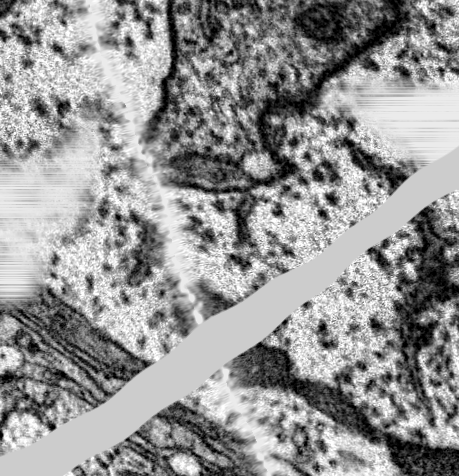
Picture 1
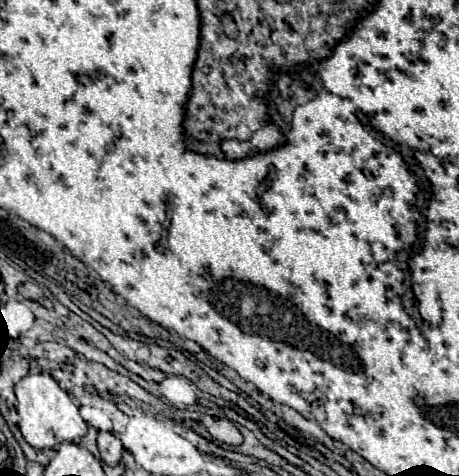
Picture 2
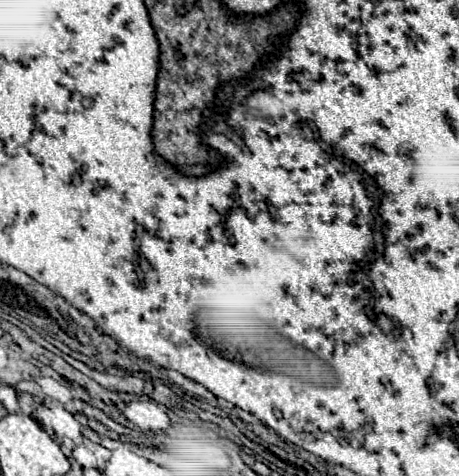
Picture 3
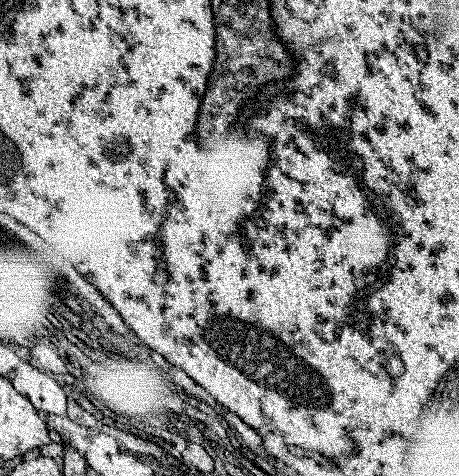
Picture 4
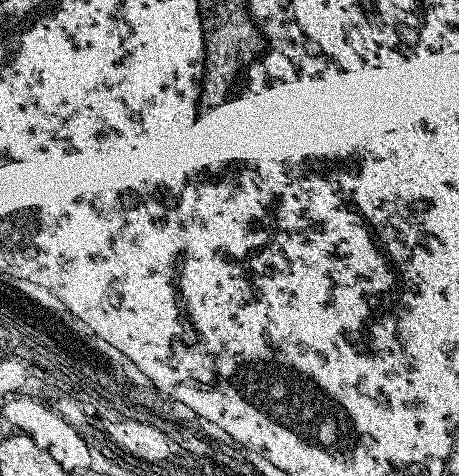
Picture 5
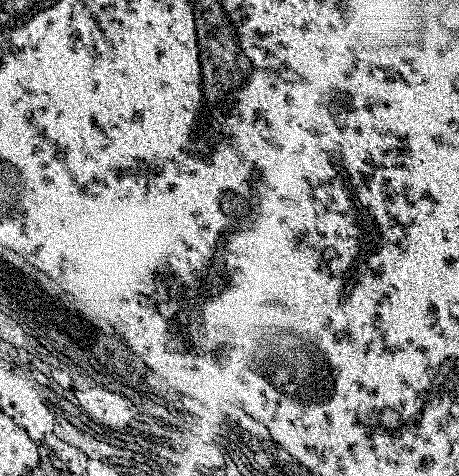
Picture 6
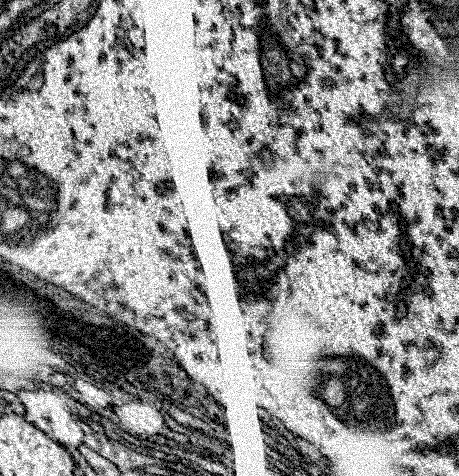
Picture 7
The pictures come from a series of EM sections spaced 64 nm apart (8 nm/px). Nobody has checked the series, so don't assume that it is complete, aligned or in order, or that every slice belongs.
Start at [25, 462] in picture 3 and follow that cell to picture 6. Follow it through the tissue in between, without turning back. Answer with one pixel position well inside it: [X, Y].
[0, 452]

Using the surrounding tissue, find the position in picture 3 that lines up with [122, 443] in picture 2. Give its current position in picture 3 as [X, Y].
[106, 475]

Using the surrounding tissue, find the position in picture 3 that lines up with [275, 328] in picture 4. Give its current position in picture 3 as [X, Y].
[271, 316]

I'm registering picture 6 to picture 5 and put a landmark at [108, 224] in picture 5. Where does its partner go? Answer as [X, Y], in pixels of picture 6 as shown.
[85, 190]

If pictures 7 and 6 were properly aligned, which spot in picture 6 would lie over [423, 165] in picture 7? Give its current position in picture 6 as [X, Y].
[371, 139]

